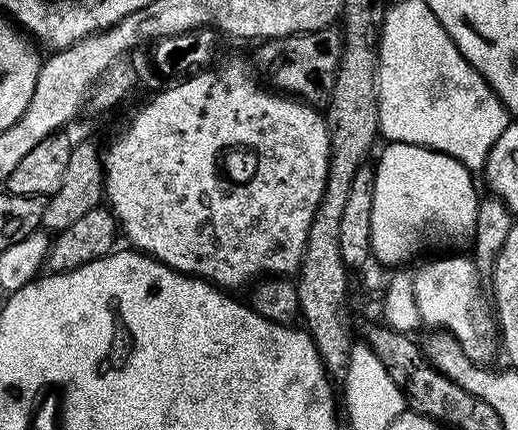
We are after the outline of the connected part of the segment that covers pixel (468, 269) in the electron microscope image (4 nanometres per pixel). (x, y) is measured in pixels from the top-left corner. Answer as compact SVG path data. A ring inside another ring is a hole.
M438 257L435 261L423 260L414 273L412 292L423 326L436 325L439 330L454 336L468 359L486 363L496 349L496 321L491 306L482 298L478 286L480 274L473 260L466 257ZM487 305L487 306L486 306Z

